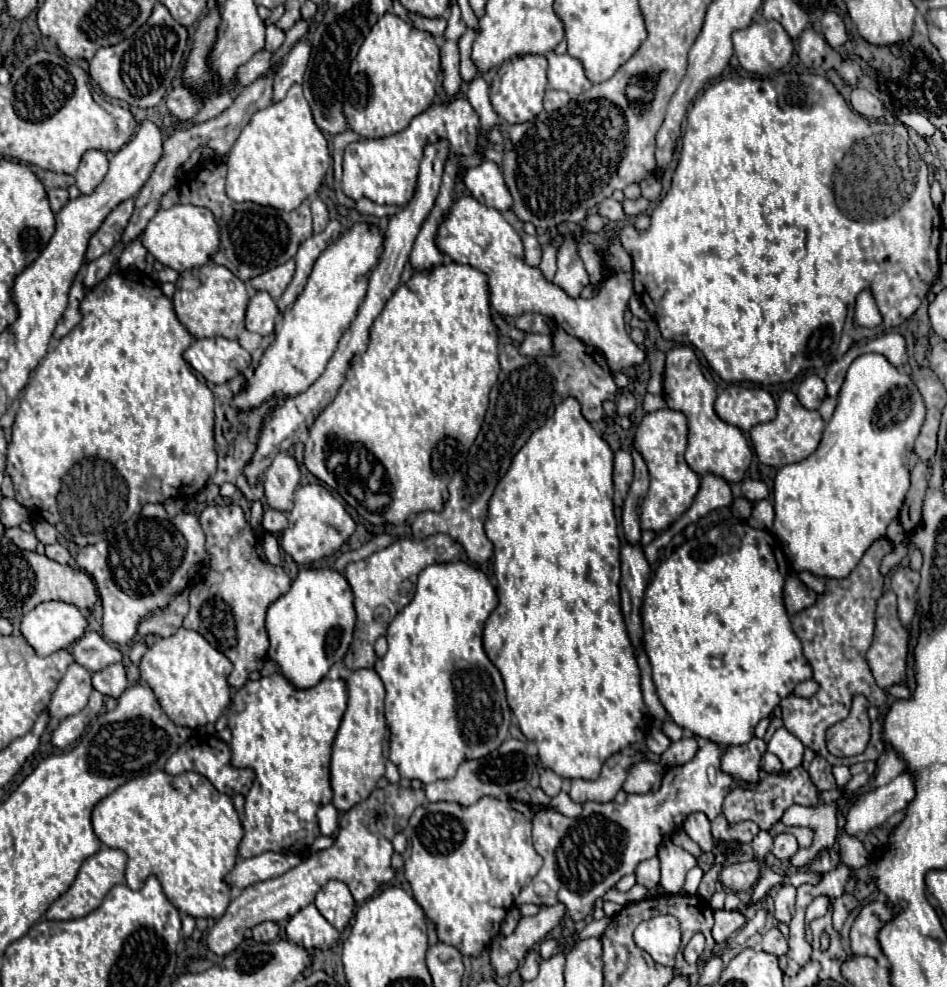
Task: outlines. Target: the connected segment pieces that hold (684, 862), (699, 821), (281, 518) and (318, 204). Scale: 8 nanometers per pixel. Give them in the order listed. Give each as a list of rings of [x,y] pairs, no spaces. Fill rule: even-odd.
[[[665,840],[659,846],[659,860],[661,860],[661,886],[665,888],[667,894],[679,894],[687,870],[697,866],[695,856],[675,846],[671,840]]]
[[[693,812],[689,814],[689,818],[683,824],[685,832],[689,834],[691,840],[695,840],[699,844],[699,848],[703,852],[711,852],[713,850],[713,836],[711,836],[711,824],[707,820],[707,816],[703,812]]]
[[[265,506],[261,526],[263,526],[263,530],[267,530],[271,534],[277,534],[277,532],[281,532],[281,530],[287,528],[287,516],[283,512],[277,512],[277,510]]]
[[[315,196],[311,200],[311,212],[313,212],[313,232],[319,234],[321,230],[325,230],[325,226],[331,220],[329,218],[329,208],[327,208],[327,204],[319,196]]]

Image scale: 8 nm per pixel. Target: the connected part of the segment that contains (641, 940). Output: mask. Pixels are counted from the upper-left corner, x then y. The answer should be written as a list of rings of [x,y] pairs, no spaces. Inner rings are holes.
[[[655,916],[651,920],[645,920],[635,928],[633,940],[655,962],[673,966],[675,954],[678,953],[681,945],[679,921],[669,916]]]

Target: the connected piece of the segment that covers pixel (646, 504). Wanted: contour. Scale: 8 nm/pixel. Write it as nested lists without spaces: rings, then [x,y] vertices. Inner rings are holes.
[[[671,408],[649,412],[637,426],[633,442],[635,448],[643,454],[651,476],[649,492],[645,494],[641,504],[641,530],[667,530],[683,512],[689,510],[701,484],[699,474],[689,468],[683,456],[687,446],[687,418],[683,412]]]

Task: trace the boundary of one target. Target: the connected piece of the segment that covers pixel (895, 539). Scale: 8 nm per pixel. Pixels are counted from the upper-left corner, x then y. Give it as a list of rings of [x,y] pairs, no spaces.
[[[893,520],[893,522],[889,524],[889,528],[887,528],[887,538],[889,538],[893,544],[899,544],[899,542],[903,540],[903,536],[905,536],[905,530],[903,530],[901,522],[899,522],[899,520]]]

